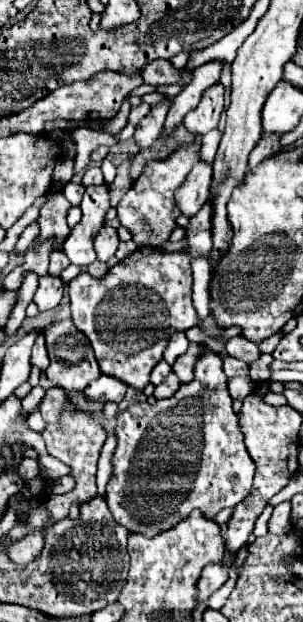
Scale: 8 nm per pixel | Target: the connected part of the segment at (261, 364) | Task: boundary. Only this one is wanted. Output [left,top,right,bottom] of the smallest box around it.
[249,355,273,383]

